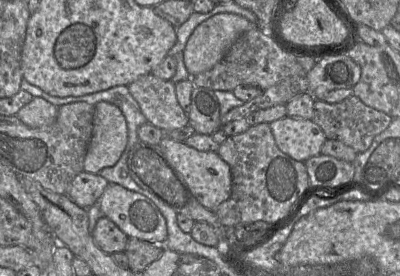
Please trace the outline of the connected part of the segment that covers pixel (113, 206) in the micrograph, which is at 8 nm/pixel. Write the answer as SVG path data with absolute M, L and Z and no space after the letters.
M109 183L99 198L99 207L128 238L156 245L167 240L165 218L155 204L141 194Z

